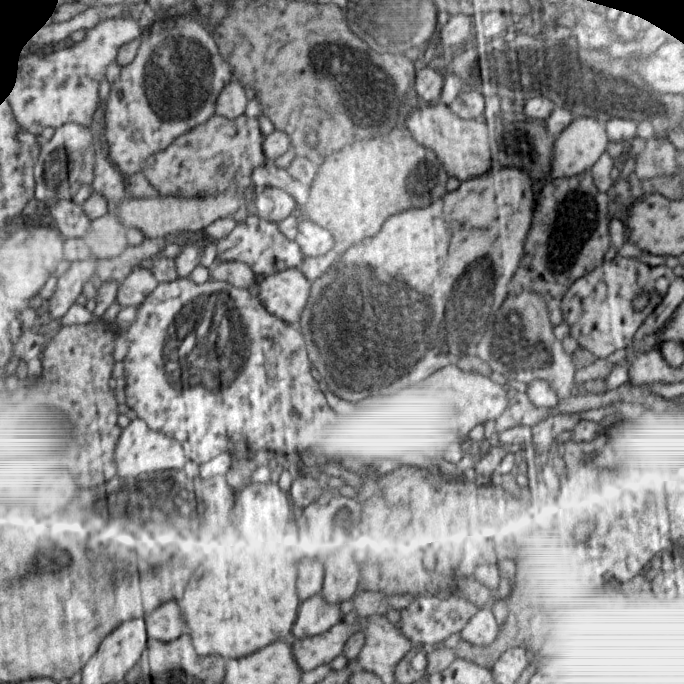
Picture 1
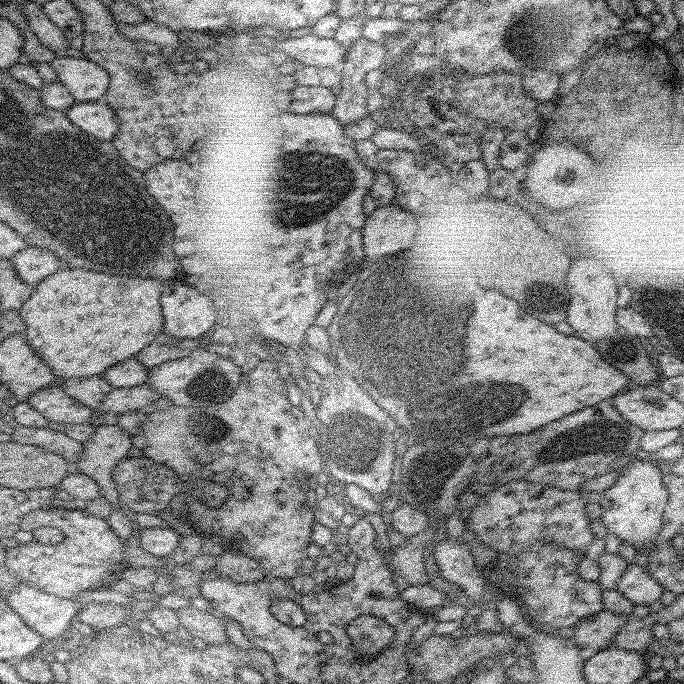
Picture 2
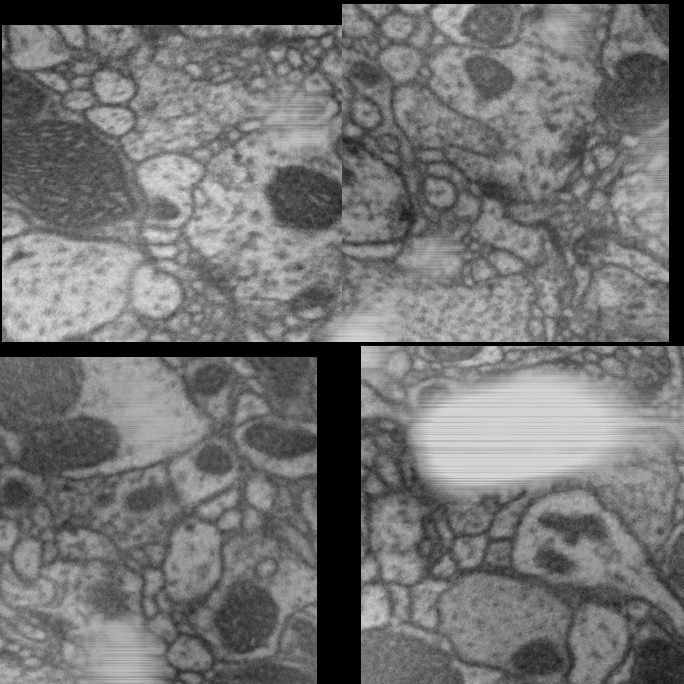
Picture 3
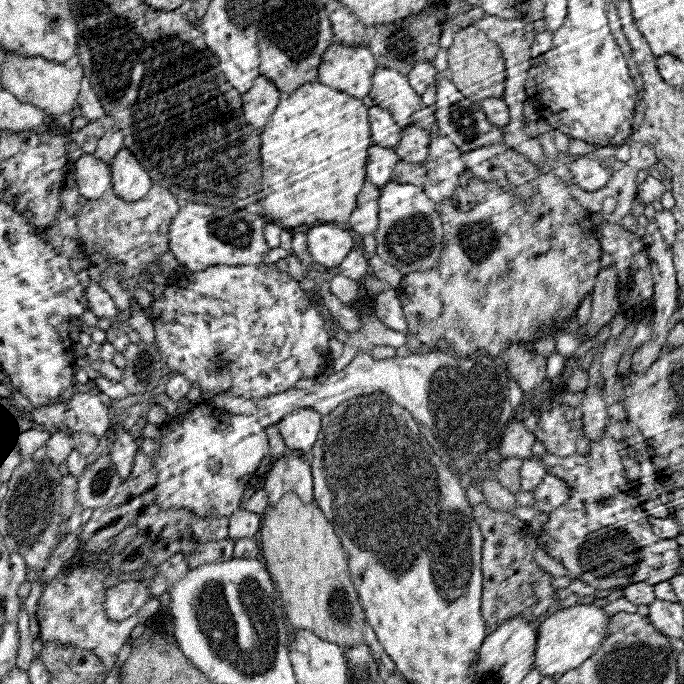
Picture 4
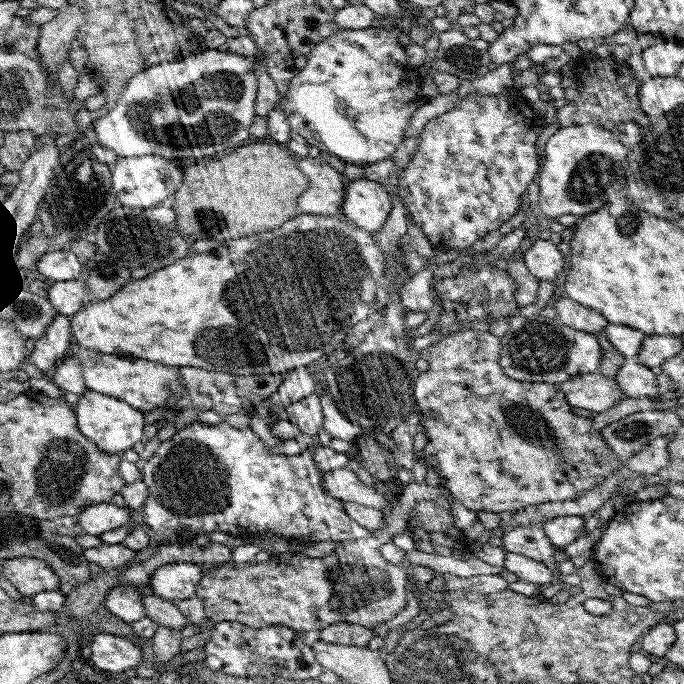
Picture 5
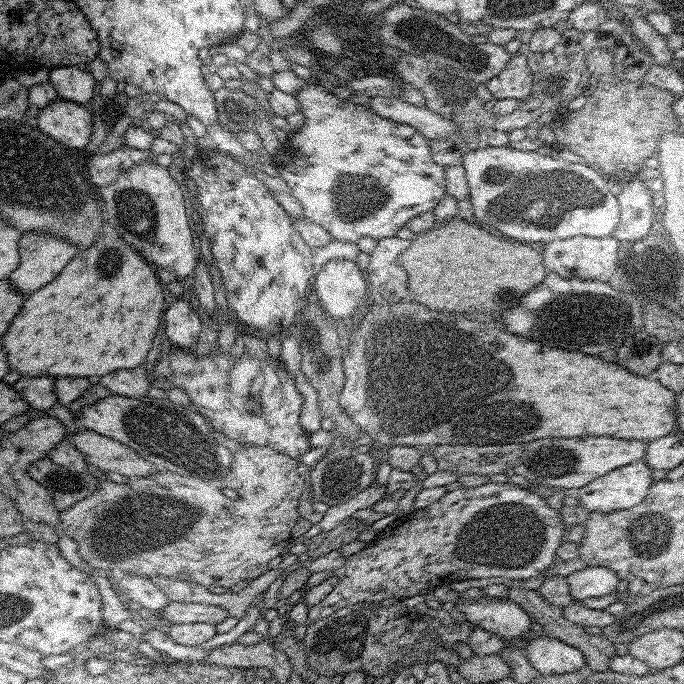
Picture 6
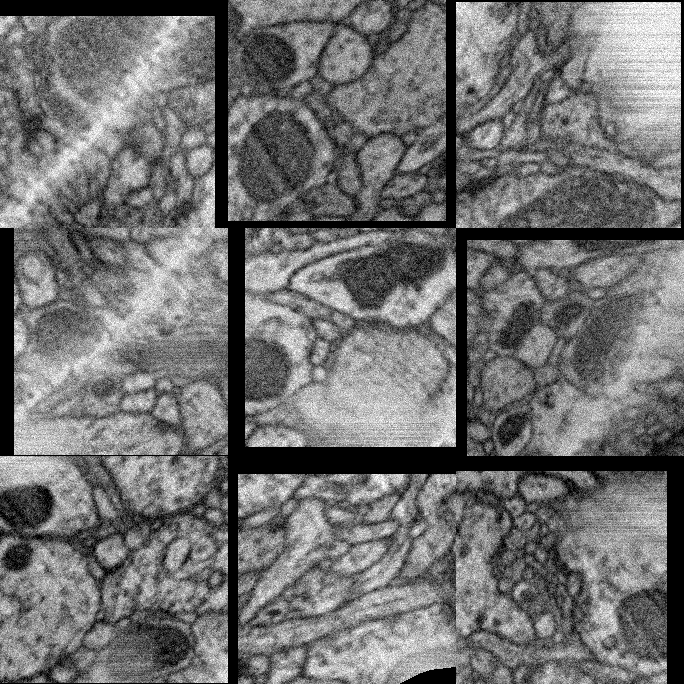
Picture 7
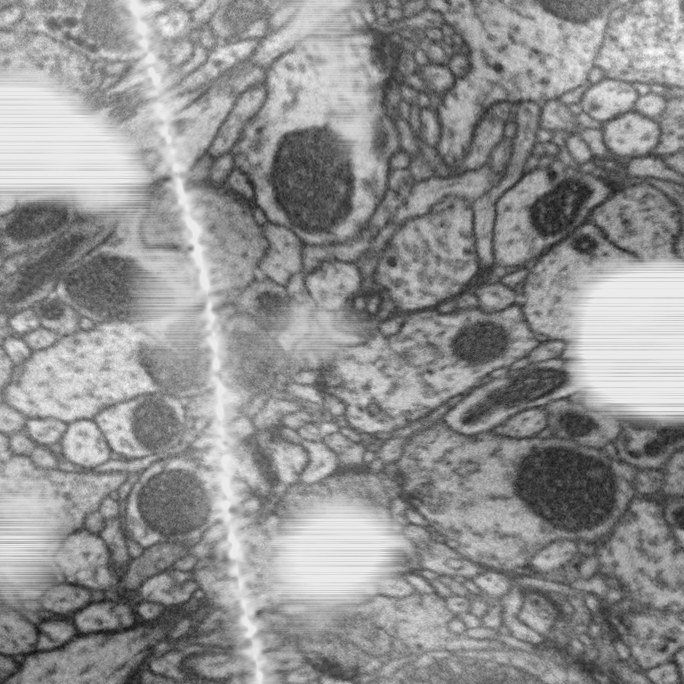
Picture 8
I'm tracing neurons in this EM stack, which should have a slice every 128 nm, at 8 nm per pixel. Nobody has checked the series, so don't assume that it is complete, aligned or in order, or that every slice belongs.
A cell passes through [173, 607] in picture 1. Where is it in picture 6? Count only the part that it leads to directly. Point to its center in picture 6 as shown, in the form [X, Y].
[46, 258]

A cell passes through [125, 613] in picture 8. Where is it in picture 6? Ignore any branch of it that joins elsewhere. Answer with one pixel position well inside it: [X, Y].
[551, 656]

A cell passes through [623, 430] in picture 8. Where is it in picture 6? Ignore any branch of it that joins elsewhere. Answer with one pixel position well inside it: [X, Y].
[12, 475]

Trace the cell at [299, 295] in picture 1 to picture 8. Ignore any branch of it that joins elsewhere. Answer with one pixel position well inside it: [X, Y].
[328, 288]

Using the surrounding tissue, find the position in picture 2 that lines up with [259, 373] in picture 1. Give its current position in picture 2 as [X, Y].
[307, 247]

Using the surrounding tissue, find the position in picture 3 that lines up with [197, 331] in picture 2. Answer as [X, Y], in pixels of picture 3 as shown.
[159, 319]

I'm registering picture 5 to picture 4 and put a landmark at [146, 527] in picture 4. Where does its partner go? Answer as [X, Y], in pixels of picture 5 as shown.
[297, 37]

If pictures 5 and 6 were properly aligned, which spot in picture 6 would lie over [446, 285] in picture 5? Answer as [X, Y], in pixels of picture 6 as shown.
[278, 394]

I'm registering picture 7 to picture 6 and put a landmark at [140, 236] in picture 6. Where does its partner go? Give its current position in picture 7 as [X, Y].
[42, 525]

